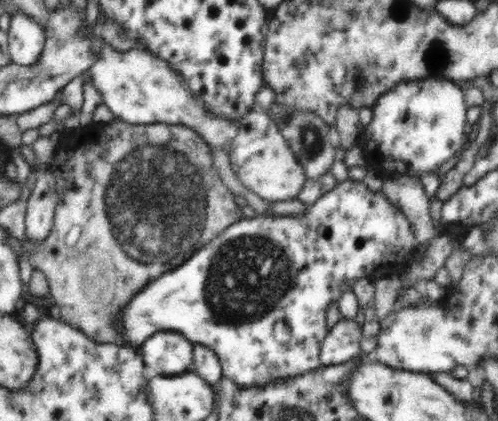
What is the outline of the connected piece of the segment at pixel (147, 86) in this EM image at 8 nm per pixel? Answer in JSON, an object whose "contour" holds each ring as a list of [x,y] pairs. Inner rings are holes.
{"contour":[[[96,34],[92,43],[94,60],[87,74],[91,75],[92,85],[101,92],[103,103],[115,117],[129,124],[167,123],[185,126],[197,132],[208,147],[228,151],[228,143],[235,137],[239,125],[219,125],[219,121],[207,121],[207,117],[199,113],[199,105],[195,105],[195,101],[183,93],[183,85],[175,81],[175,73],[163,65],[163,60],[135,48],[126,52],[117,51]]]}

